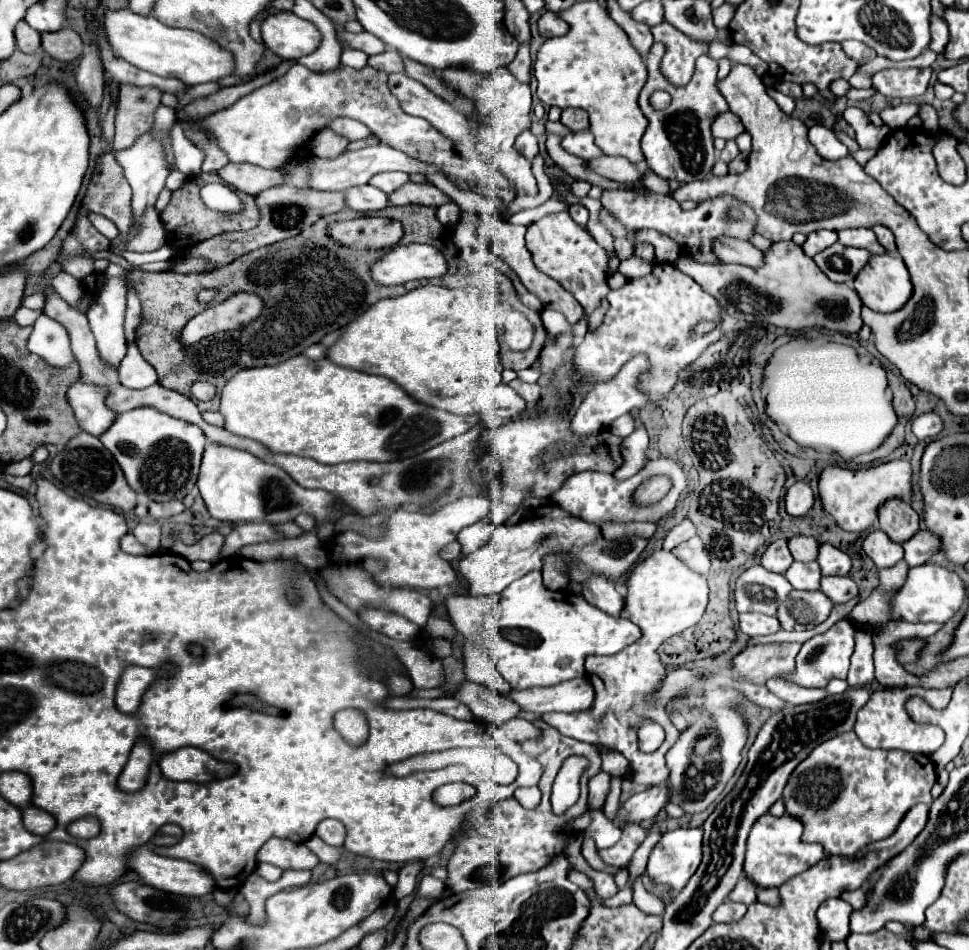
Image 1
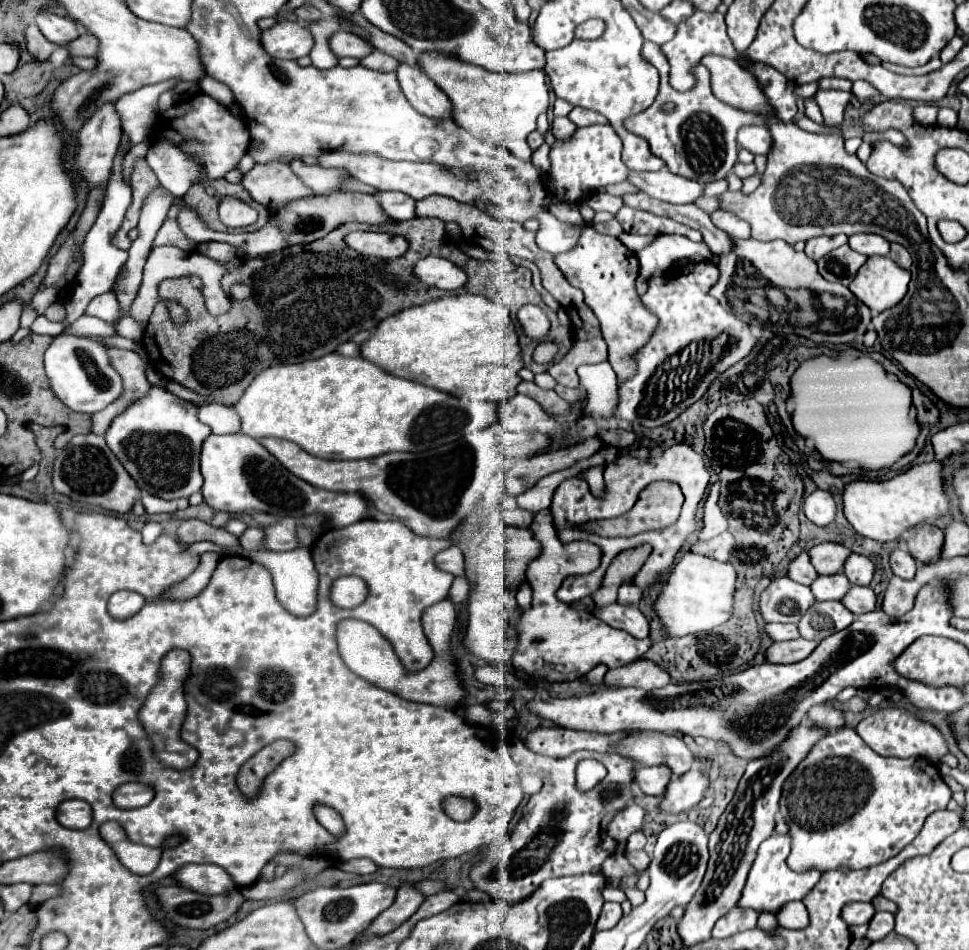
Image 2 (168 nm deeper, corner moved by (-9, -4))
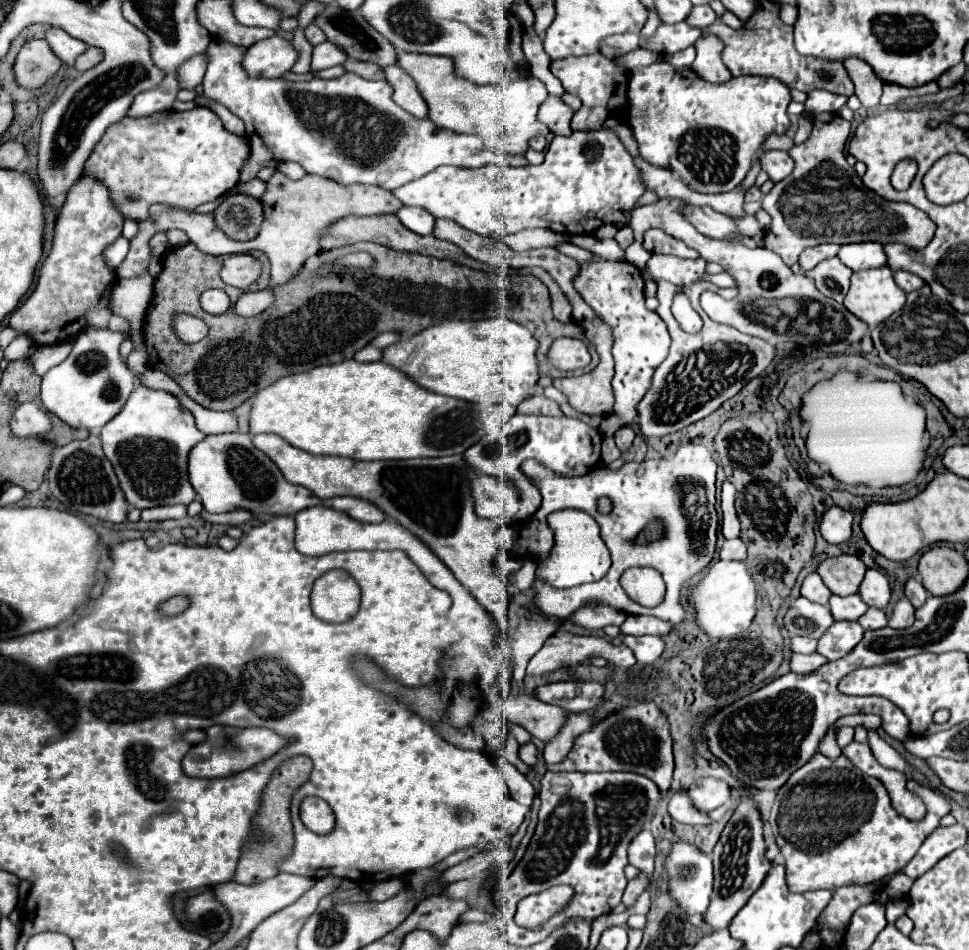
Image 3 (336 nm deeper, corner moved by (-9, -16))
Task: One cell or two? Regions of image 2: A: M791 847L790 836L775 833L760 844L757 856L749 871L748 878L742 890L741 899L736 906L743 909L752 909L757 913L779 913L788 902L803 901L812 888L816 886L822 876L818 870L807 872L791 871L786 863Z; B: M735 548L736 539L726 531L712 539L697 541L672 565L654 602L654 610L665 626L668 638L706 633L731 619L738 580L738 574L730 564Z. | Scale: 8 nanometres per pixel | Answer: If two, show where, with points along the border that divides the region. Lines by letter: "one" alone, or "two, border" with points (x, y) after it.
A: one
B: two, border (689, 551), (707, 555), (719, 561), (729, 561)

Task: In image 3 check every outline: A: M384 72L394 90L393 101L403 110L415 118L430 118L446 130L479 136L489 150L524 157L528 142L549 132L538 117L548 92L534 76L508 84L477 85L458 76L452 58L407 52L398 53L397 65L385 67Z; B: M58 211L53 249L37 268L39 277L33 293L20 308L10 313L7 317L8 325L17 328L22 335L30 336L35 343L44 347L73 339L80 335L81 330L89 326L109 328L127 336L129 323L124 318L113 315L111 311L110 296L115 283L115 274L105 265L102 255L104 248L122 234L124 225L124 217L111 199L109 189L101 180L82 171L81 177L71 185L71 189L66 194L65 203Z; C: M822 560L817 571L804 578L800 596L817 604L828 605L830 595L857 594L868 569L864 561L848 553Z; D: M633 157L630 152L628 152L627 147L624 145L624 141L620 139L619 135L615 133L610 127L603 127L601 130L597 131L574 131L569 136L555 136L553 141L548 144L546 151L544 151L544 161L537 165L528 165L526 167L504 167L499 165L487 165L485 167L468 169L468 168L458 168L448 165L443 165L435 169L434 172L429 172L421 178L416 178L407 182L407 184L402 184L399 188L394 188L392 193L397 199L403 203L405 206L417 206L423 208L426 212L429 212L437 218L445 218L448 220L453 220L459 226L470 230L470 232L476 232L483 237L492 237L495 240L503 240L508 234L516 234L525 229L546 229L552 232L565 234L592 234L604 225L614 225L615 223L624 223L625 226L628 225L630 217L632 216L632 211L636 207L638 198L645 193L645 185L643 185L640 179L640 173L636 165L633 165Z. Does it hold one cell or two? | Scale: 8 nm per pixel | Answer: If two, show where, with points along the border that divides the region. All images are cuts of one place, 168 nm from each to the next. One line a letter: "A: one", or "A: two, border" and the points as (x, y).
A: two, border (397, 65), (416, 83), (416, 87), (426, 103), (428, 117)
B: one
C: two, border (816, 571), (823, 583), (832, 594)
D: one

